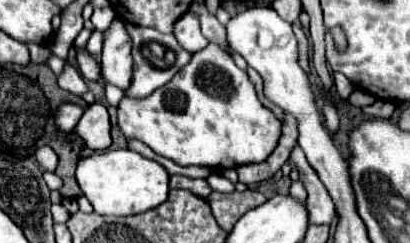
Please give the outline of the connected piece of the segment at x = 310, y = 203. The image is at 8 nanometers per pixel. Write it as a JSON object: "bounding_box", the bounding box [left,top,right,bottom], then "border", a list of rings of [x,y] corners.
{"bounding_box":[291,147,335,225],"border":[[[295,147],[291,153],[291,161],[297,165],[299,169],[299,177],[303,179],[305,187],[307,187],[307,207],[309,207],[309,224],[314,225],[331,225],[335,219],[335,205],[331,195],[327,193],[325,185],[321,183],[321,179],[317,177],[317,173],[313,169],[309,169],[309,163],[305,159],[305,153]]]}

